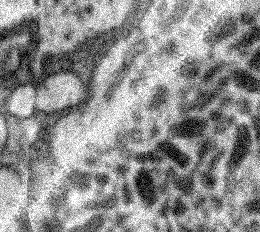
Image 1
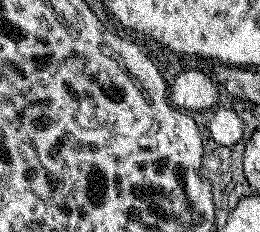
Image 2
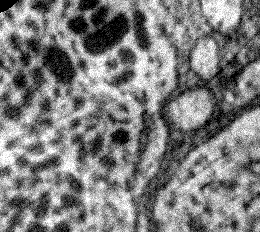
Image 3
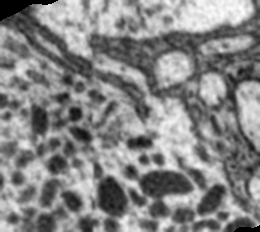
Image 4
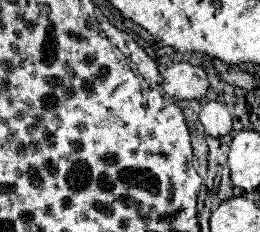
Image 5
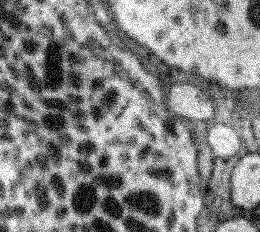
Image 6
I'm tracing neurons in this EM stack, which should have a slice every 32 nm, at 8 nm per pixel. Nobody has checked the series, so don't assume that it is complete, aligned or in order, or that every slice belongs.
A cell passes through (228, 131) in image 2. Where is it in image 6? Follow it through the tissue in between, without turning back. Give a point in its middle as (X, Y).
(223, 139)

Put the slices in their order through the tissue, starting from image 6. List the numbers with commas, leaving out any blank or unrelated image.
6, 5, 4, 3, 2, 1

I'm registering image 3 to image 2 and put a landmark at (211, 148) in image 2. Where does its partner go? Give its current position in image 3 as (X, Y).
(183, 46)

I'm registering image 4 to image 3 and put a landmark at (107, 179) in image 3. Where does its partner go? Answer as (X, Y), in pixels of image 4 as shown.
(64, 104)

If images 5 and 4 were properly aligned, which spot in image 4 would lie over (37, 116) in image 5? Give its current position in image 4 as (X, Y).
(49, 184)

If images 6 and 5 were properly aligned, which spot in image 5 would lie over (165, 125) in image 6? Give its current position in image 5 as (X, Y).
(157, 108)

